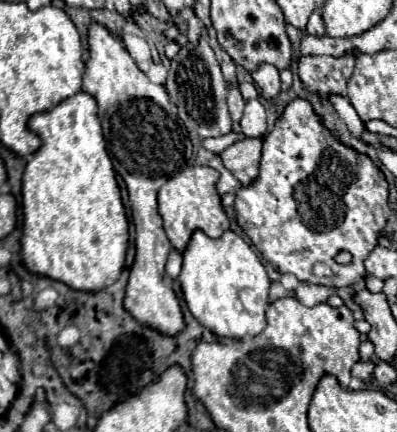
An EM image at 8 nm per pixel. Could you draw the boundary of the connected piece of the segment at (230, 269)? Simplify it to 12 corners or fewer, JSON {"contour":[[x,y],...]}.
{"contour":[[193,231],[179,283],[219,337],[265,329],[269,277],[233,231]]}

